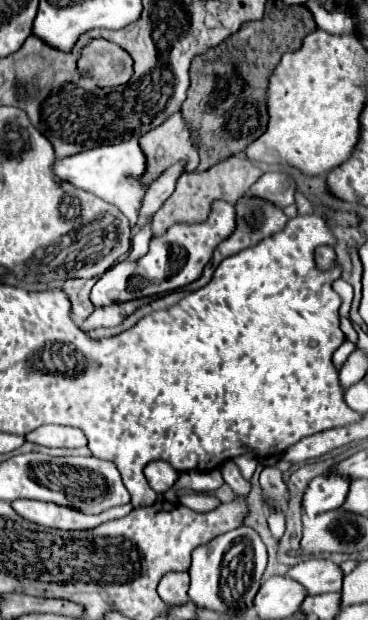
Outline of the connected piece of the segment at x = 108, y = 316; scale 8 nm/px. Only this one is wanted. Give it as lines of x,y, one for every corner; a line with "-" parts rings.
130,300
130,302
118,302
118,304
94,308
90,318
80,328
84,328
88,332
88,330
100,328
100,326
118,326
128,314
132,314
136,308
144,306
146,302
148,300

